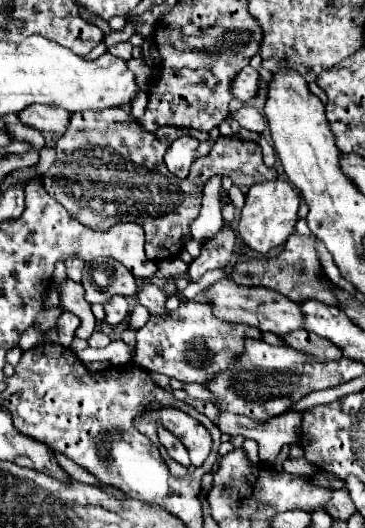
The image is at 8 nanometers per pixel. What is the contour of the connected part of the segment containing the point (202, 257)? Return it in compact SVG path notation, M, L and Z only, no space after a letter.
M223 224L223 228L201 246L201 254L191 260L189 264L189 278L197 282L207 270L215 268L229 268L233 264L235 256L235 232L229 224Z

